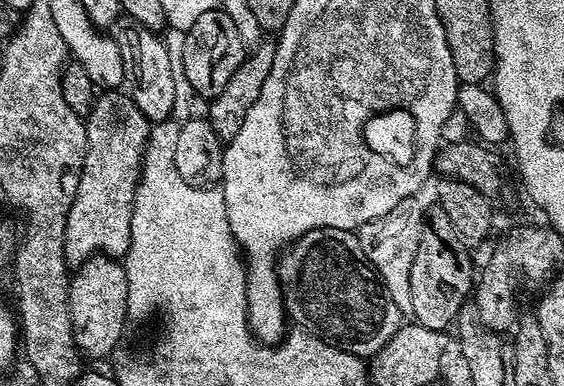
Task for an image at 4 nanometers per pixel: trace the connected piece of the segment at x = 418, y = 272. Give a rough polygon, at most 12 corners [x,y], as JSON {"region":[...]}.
{"region":[[447,211],[425,214],[411,317],[445,331],[475,288]]}

